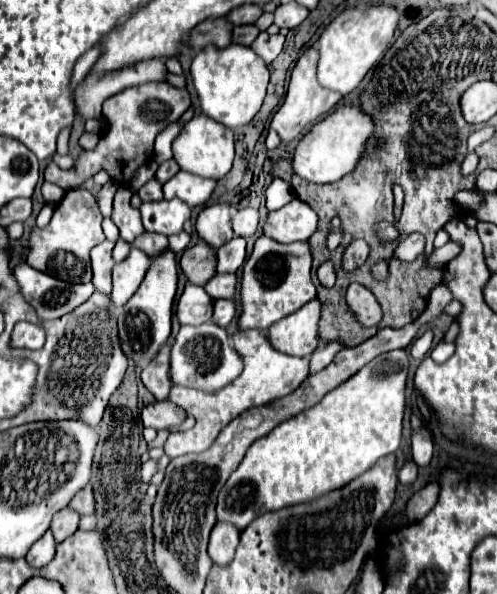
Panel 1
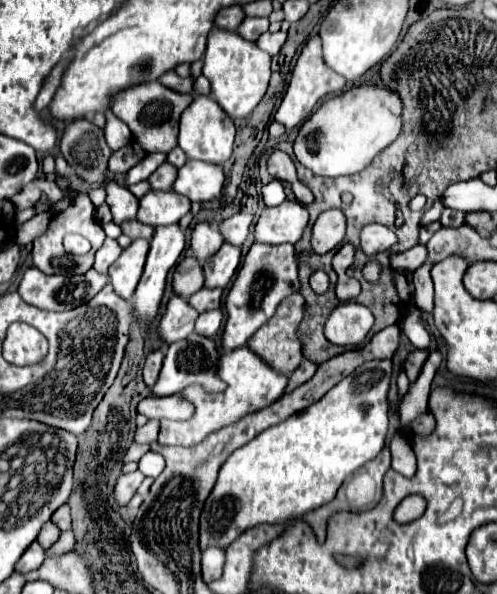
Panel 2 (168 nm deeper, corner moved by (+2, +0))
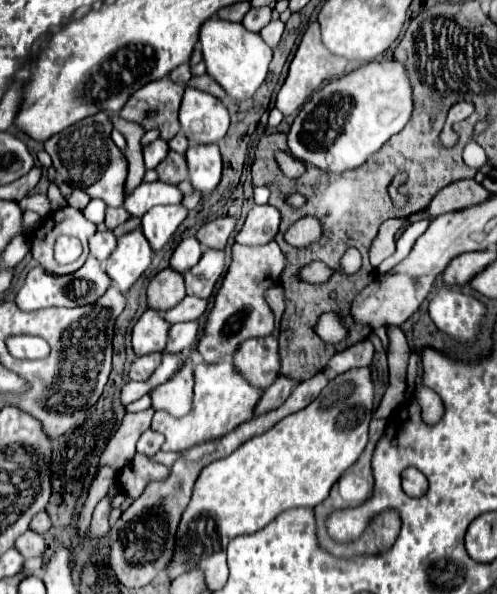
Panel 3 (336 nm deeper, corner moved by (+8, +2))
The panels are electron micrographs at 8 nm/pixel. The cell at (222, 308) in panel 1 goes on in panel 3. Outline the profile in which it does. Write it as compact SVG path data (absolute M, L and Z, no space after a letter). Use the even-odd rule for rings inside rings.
M198 321L172 325L172 331L168 331L168 347L164 347L162 353L188 351L194 345L196 335L198 335Z

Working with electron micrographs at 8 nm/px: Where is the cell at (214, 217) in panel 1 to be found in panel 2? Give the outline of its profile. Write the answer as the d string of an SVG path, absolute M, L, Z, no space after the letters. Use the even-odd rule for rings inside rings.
M208 221L198 223L192 231L192 255L198 257L198 261L206 261L212 257L220 247L224 245L224 237L218 229L214 229Z

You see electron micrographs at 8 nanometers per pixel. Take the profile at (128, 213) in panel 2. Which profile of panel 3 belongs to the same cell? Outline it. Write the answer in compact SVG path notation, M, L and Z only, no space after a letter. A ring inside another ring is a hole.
M100 111L50 137L44 143L44 149L52 157L52 165L62 183L70 187L80 187L90 197L102 199L108 207L120 207L124 203L124 183L128 173L128 161L124 153L114 145L110 137L112 129L114 125L110 121L110 113Z

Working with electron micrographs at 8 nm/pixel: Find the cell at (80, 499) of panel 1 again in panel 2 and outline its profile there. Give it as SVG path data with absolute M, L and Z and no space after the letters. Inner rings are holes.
M62 505L56 513L54 513L54 517L52 517L52 521L62 529L62 531L66 531L66 529L70 529L72 527L72 517L70 517L70 505Z

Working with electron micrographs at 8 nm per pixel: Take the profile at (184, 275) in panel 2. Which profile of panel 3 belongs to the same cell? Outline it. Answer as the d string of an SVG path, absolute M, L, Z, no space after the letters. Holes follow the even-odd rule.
M164 269L156 277L152 277L146 291L148 307L162 313L176 307L176 303L180 303L184 297L186 297L184 277L174 269Z

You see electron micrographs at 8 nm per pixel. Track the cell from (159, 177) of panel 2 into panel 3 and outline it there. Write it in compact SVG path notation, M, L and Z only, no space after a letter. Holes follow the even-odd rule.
M168 151L166 159L156 167L156 171L160 175L160 181L172 183L172 185L178 185L180 181L188 179L186 159L184 159L184 155L180 155L176 151Z

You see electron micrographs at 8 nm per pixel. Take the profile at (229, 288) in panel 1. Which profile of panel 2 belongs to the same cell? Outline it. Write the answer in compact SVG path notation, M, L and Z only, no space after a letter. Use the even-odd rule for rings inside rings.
M202 287L200 291L196 291L190 297L190 305L194 309L198 309L200 313L210 311L210 309L218 309L220 303L222 303L222 289L206 289L206 287Z

